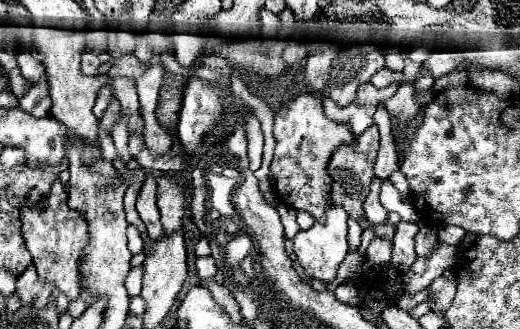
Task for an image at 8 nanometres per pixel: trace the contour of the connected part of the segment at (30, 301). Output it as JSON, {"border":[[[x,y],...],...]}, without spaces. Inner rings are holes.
{"border":[[[28,267],[16,281],[16,295],[22,305],[30,305],[34,309],[44,309],[50,293],[52,293],[52,283],[40,283],[40,277],[36,273],[36,267]]]}

